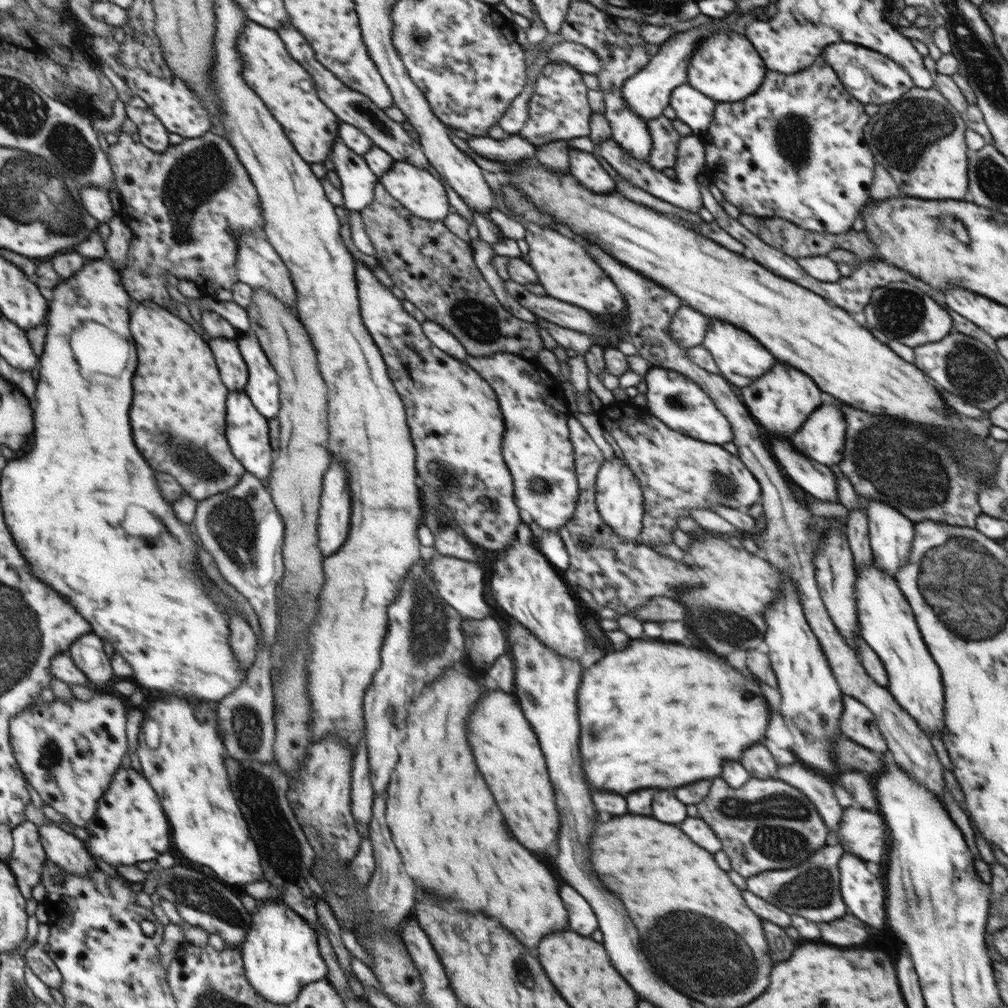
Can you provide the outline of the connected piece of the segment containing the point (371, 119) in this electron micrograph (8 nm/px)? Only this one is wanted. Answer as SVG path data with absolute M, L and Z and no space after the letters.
M280 26L280 30L276 30L278 36L284 40L290 56L300 62L310 74L312 78L316 80L316 90L318 90L318 96L324 100L326 106L330 106L330 110L340 118L340 122L351 124L361 130L362 133L366 134L372 143L382 150L385 150L395 161L408 162L417 166L418 168L423 168L428 170L431 165L423 153L423 149L419 142L411 138L406 130L402 127L402 123L394 122L388 115L385 114L380 108L376 107L368 98L364 97L364 94L360 94L347 88L332 72L328 72L316 58L314 58L314 52L312 48L308 46L308 42L304 40L304 36L300 32L296 32L296 28L292 26Z

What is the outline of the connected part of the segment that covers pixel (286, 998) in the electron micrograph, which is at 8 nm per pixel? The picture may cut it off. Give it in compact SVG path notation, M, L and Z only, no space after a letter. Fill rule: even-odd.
M282 900L257 901L257 904L246 940L240 946L246 980L268 1002L293 1006L303 986L324 979L327 973L326 963L318 951L316 931Z

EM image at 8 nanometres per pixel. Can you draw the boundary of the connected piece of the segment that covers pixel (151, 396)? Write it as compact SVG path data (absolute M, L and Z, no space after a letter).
M152 301L135 305L130 330L134 330L138 350L134 438L138 438L142 454L150 458L154 470L174 476L198 501L234 488L248 471L233 455L226 438L226 399L230 390L220 382L221 374L208 344L184 320Z

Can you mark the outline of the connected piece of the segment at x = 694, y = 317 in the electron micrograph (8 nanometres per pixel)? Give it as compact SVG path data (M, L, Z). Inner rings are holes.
M681 306L670 321L669 335L690 349L703 344L708 323L709 317L700 311L690 306Z

